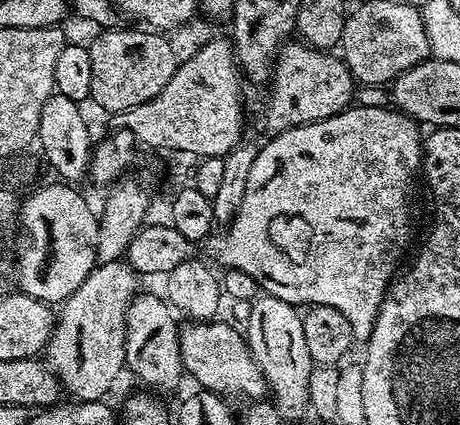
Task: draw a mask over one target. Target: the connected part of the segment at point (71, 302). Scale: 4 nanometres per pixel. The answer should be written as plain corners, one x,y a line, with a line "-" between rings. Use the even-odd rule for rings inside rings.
126,261
96,265
83,284
63,300
45,348
45,362
59,379
60,388
71,394
68,396
79,401
102,400
115,378
125,371
127,310
140,290
139,283
140,276

